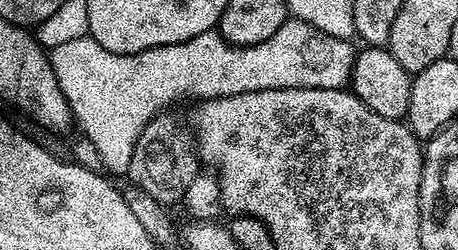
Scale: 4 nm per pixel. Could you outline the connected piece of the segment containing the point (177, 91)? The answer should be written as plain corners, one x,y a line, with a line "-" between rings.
291,17
271,39
254,45
231,45
220,32
210,31
195,35
195,39
187,39
183,43
148,49
142,53
116,53
107,51
107,47
86,35
63,43
63,47
55,47
49,53
49,61
76,124
81,124
81,129
85,132
82,134
88,141
95,143
102,166
113,173
125,175
129,172
131,155
135,151
139,135
152,117
172,106
169,105
172,101
177,101
180,97
216,99
268,89
344,88
352,76
355,49
351,45
348,40
319,32
307,22

